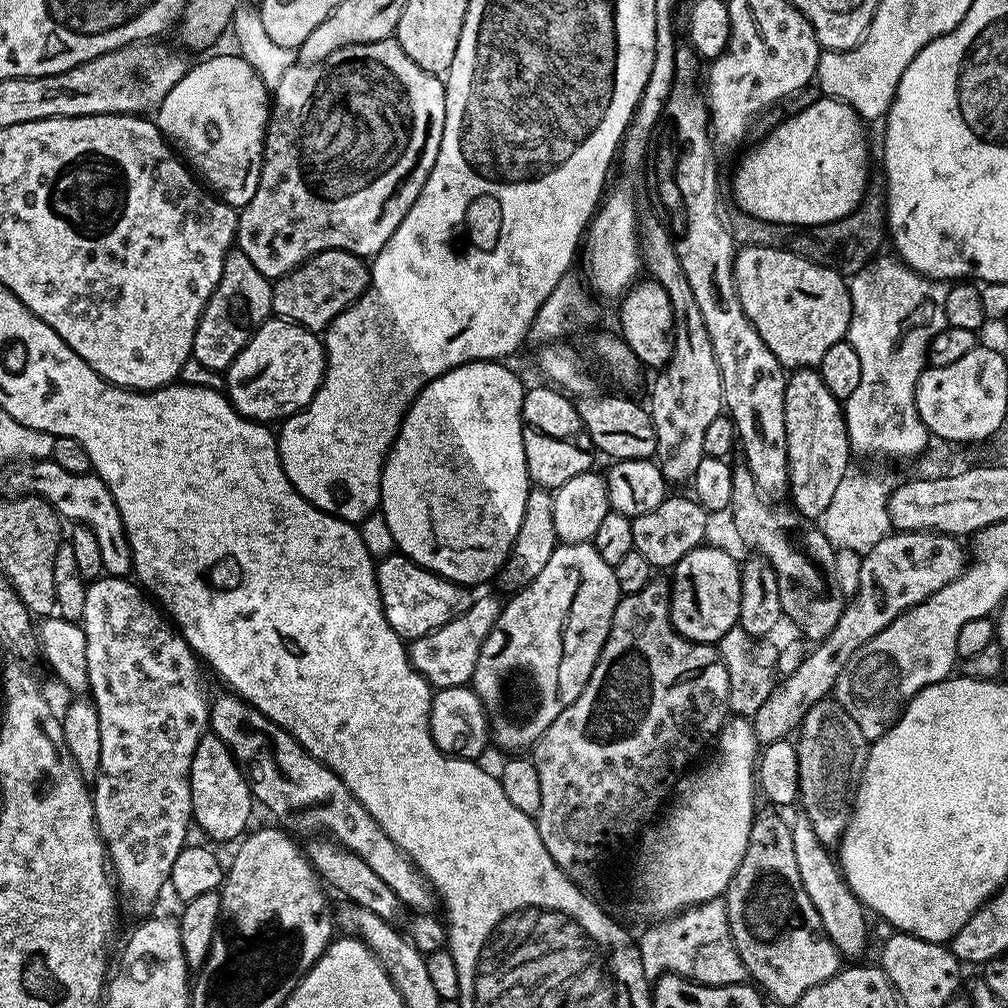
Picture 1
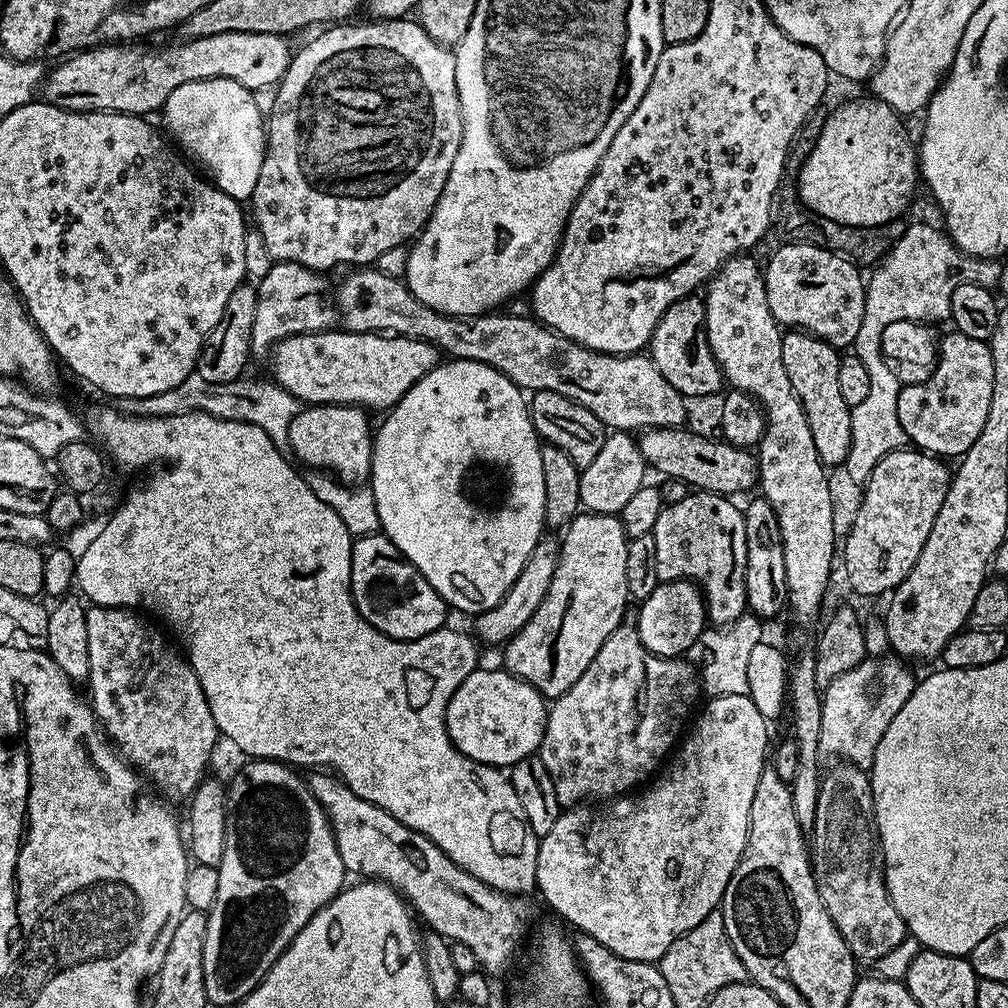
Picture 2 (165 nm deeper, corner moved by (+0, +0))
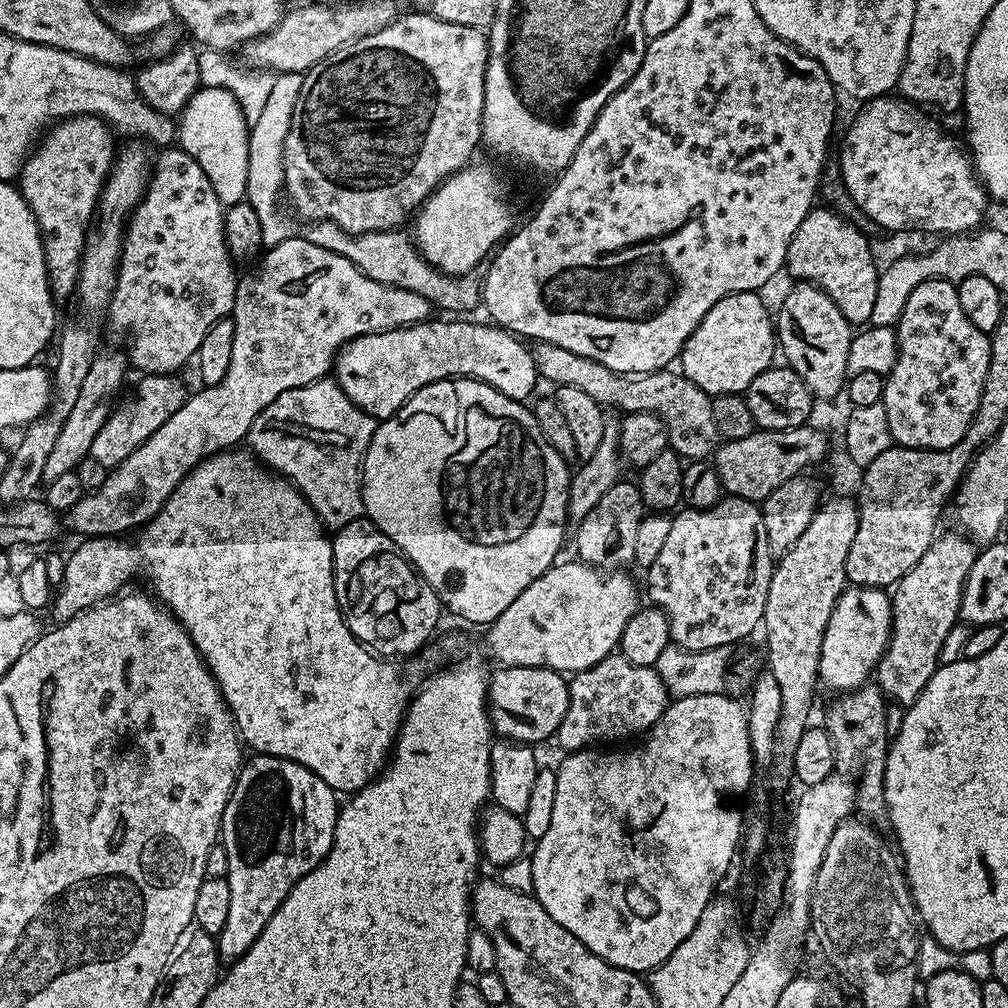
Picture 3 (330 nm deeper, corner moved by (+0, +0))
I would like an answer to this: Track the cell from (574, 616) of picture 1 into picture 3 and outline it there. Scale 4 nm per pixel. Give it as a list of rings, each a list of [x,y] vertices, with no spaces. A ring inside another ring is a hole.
[[[627,478],[621,479],[602,498],[598,498],[598,506],[582,518],[582,522],[574,530],[576,536],[576,552],[583,563],[589,564],[591,568],[601,570],[624,570],[634,561],[634,545],[638,522],[646,514],[644,499],[639,487],[632,484]]]

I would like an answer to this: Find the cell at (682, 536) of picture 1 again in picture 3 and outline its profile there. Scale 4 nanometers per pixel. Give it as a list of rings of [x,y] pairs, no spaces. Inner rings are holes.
[[[728,496],[721,499],[720,503],[712,508],[690,508],[685,507],[677,511],[672,516],[670,535],[666,537],[666,543],[662,546],[662,551],[658,553],[657,560],[646,569],[648,576],[648,596],[653,605],[664,612],[669,622],[669,634],[671,643],[684,648],[687,652],[697,652],[698,650],[710,650],[711,648],[726,648],[736,646],[739,640],[744,640],[752,631],[761,627],[764,611],[766,610],[766,594],[770,590],[770,578],[774,567],[774,558],[768,553],[768,543],[766,542],[766,526],[762,526],[762,514],[760,504],[754,500],[743,500],[737,496]]]

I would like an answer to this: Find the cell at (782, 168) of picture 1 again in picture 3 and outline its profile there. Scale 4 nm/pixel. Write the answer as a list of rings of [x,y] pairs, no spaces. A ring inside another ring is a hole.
[[[896,94],[887,96],[877,96],[874,100],[869,100],[861,107],[856,116],[851,117],[848,133],[844,136],[844,145],[840,148],[840,176],[842,186],[850,194],[853,205],[857,209],[861,208],[863,215],[867,219],[874,221],[877,229],[889,228],[892,232],[940,232],[939,234],[967,234],[981,227],[980,219],[984,216],[984,211],[990,205],[990,197],[985,192],[981,181],[978,179],[967,151],[952,136],[947,136],[934,121],[928,116],[923,116],[921,109],[911,101],[901,98]]]

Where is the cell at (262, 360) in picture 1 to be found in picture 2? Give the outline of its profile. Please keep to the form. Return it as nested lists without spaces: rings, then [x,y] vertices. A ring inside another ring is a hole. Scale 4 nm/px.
[[[325,330],[303,332],[297,336],[288,336],[285,340],[279,340],[270,353],[271,360],[271,379],[278,387],[286,389],[294,399],[305,405],[351,404],[365,410],[373,410],[372,408],[390,410],[402,399],[406,390],[410,390],[410,386],[414,386],[432,368],[441,363],[442,356],[432,344],[409,336]]]

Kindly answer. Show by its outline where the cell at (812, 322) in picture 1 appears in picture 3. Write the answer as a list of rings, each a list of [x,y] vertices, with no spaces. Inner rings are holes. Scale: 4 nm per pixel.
[[[813,207],[806,214],[802,226],[794,234],[794,238],[788,247],[788,258],[786,261],[786,272],[789,272],[796,282],[807,282],[816,285],[829,296],[842,310],[842,314],[853,326],[864,326],[869,323],[874,314],[874,294],[878,294],[878,267],[876,260],[872,257],[872,248],[869,237],[856,229],[855,223],[847,215],[841,214],[831,207]]]

